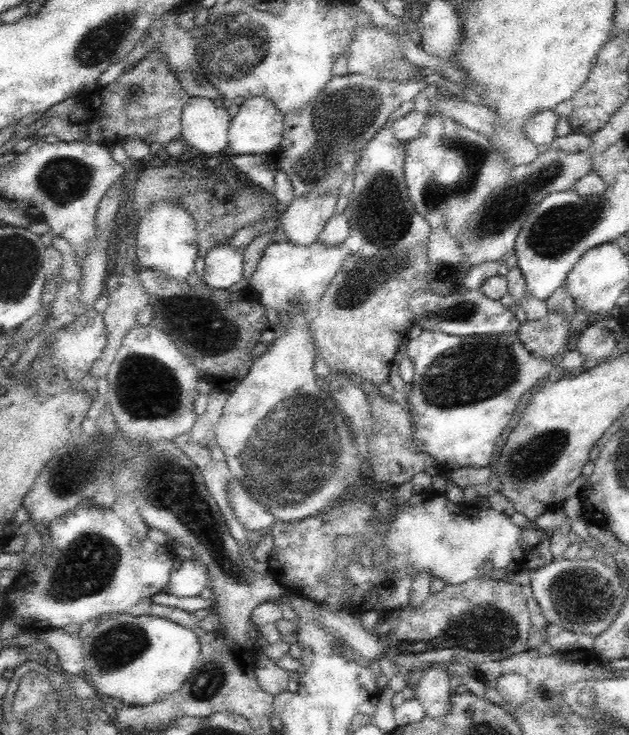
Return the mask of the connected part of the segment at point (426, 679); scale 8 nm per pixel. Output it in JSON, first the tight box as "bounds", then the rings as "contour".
{"bounds":[414,664,453,718],"contour":[[[444,664],[426,665],[422,674],[414,676],[415,697],[423,706],[426,716],[438,718],[449,711],[449,698],[453,691],[451,682],[452,675]]]}

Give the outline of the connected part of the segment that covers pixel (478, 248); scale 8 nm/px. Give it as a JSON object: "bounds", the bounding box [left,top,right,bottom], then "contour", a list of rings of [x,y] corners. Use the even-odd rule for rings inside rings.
{"bounds":[458,149,592,268],"contour":[[[547,149],[528,164],[515,166],[510,176],[482,202],[478,210],[474,210],[472,218],[466,222],[462,232],[458,234],[458,242],[464,258],[462,265],[468,268],[507,257],[514,252],[515,242],[523,222],[530,216],[534,207],[555,192],[572,192],[576,180],[592,170],[592,155],[587,153],[566,152],[565,150]]]}

